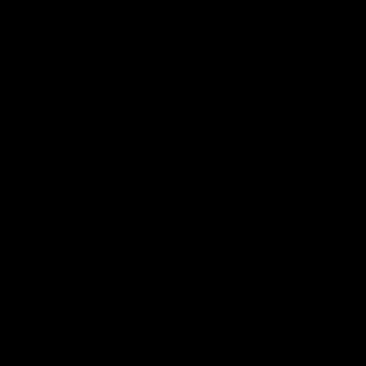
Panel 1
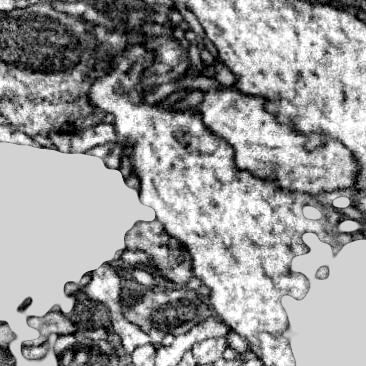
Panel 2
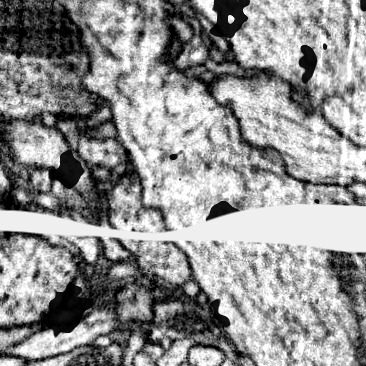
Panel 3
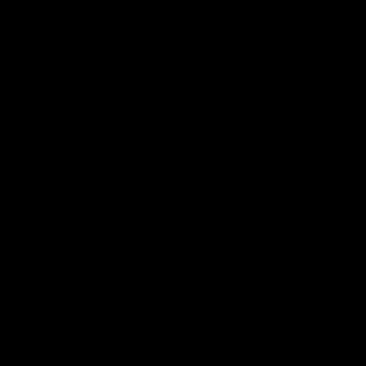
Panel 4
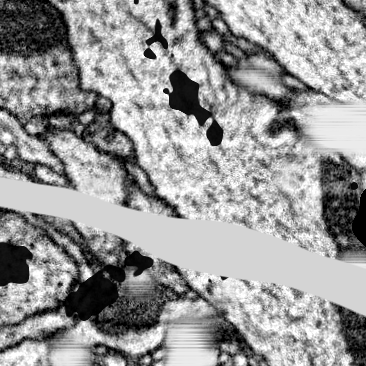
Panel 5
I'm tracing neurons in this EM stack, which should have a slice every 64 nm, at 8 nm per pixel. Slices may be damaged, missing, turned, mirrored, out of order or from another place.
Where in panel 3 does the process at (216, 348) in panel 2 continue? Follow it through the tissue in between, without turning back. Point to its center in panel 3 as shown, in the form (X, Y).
(203, 358)

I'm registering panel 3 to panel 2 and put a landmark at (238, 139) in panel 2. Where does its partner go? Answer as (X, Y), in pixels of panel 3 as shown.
(240, 116)

